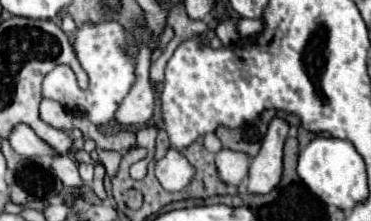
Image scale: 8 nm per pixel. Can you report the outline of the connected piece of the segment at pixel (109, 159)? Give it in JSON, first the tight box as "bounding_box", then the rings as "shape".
{"bounding_box":[98,149,122,179],"shape":[[[98,149],[98,155],[100,155],[100,159],[102,159],[104,167],[106,167],[108,177],[112,179],[112,177],[116,175],[116,171],[118,171],[118,161],[120,161],[122,153],[116,153],[116,151],[102,151],[102,149]]]}

